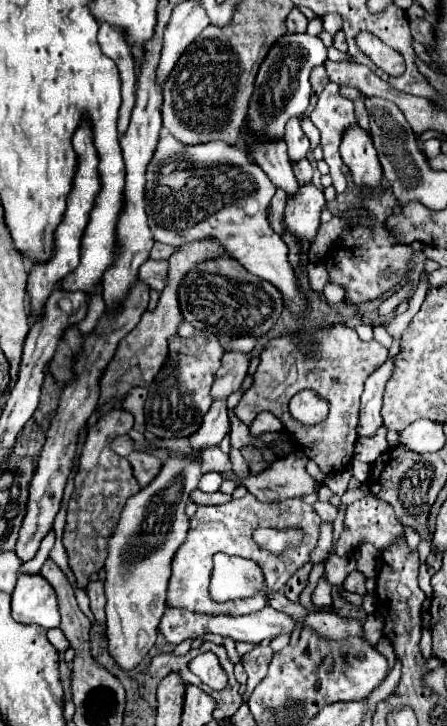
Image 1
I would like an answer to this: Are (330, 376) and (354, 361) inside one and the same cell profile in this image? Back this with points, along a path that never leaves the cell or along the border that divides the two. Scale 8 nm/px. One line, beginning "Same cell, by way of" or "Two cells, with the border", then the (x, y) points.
Same cell, by way of (342, 369)

